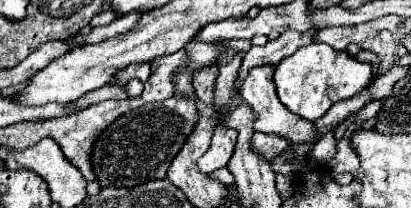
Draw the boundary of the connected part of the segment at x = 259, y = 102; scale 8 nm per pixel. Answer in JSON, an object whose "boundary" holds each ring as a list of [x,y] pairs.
{"boundary":[[[273,65],[255,67],[255,69],[249,71],[247,79],[245,79],[243,85],[241,85],[241,95],[243,95],[245,103],[251,105],[251,109],[257,113],[257,121],[255,121],[255,125],[253,125],[255,131],[283,137],[283,139],[287,139],[291,145],[297,145],[297,143],[317,143],[321,137],[319,137],[315,125],[313,125],[311,121],[303,121],[301,117],[295,117],[295,115],[279,101],[279,97],[277,97],[277,93],[275,93],[273,73],[275,73],[275,67],[273,67]]]}

